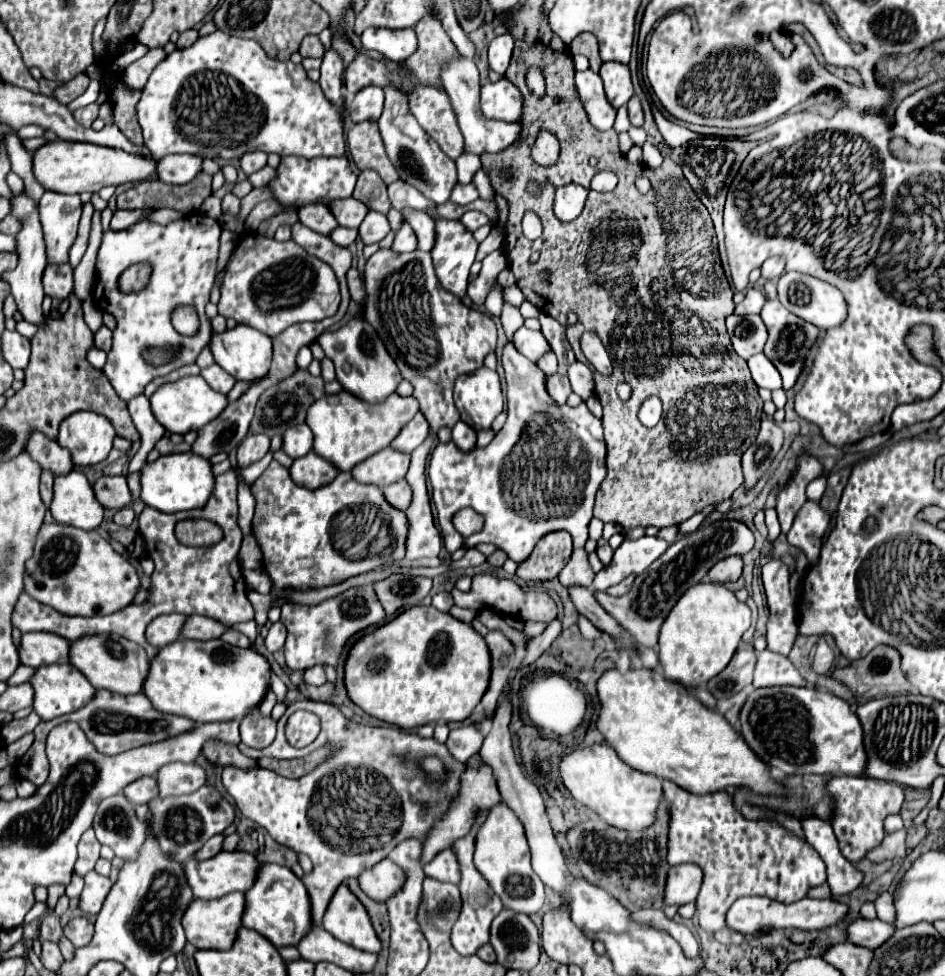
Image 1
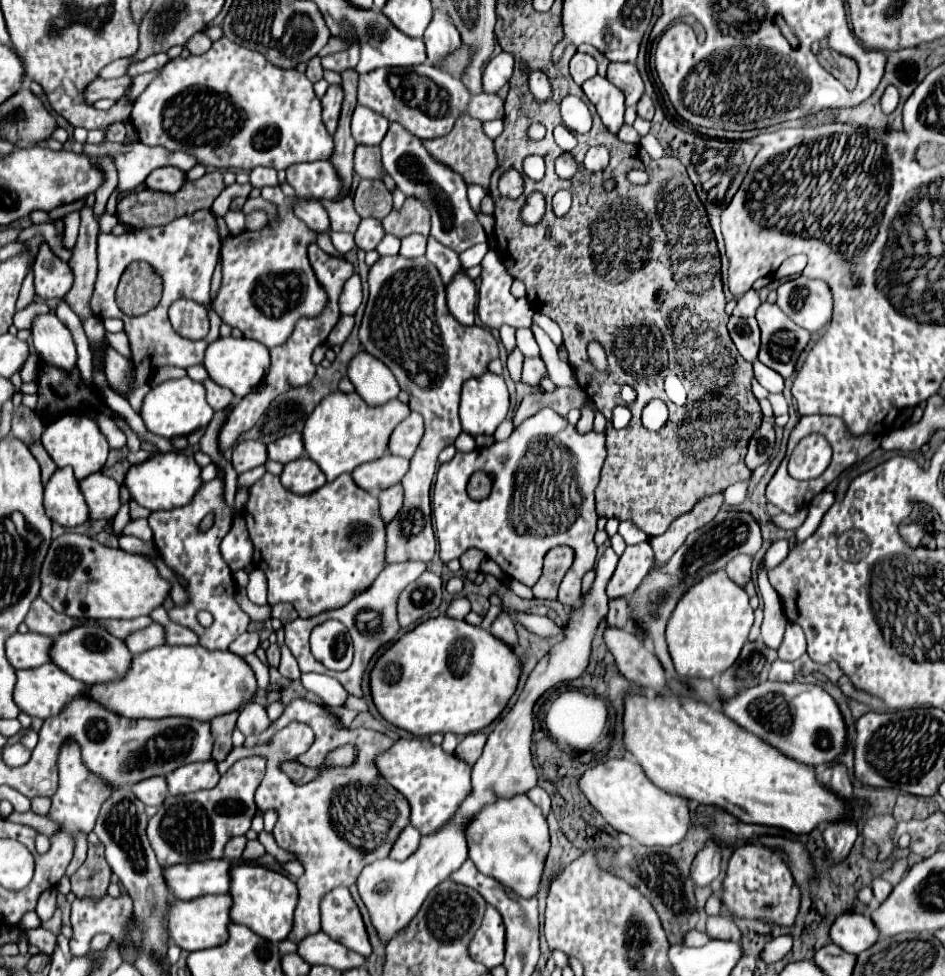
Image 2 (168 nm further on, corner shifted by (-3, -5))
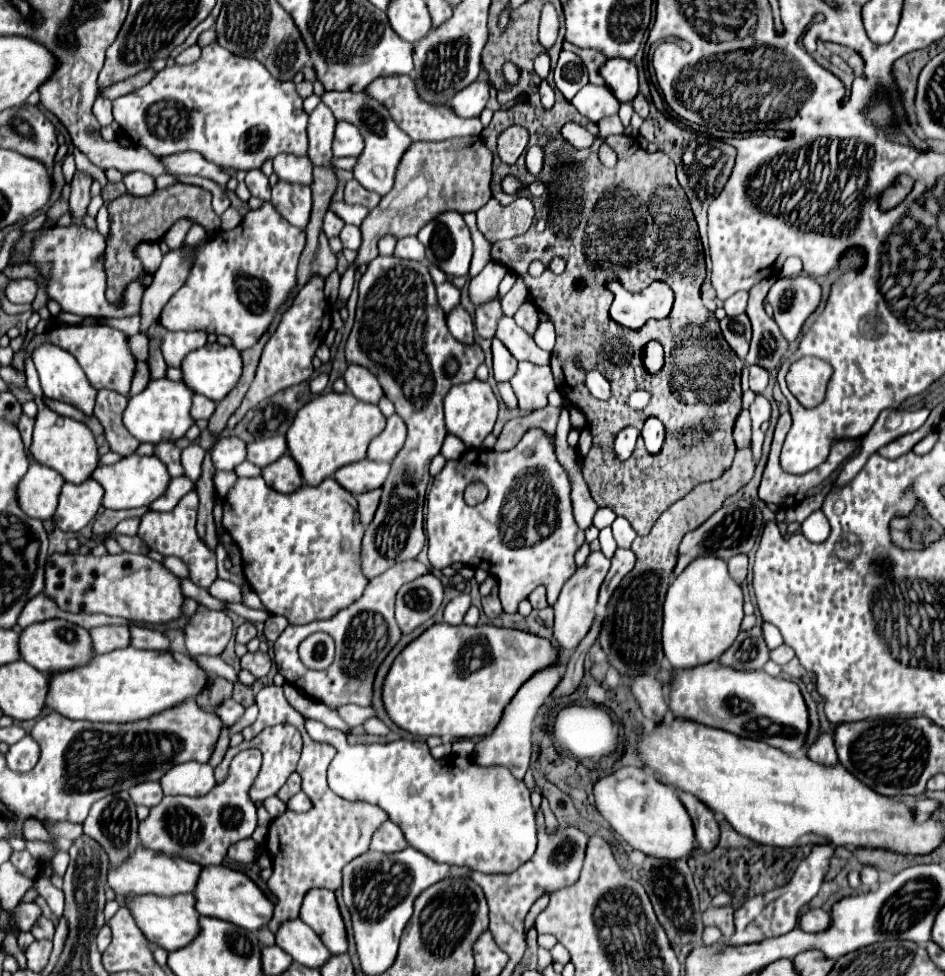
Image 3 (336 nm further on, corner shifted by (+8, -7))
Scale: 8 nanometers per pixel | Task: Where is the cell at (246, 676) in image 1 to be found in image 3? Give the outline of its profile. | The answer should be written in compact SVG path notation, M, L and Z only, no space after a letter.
M124 648L96 654L92 664L72 672L56 672L48 682L46 708L70 718L88 722L134 722L172 708L186 698L196 698L208 682L208 674L184 654L150 652Z

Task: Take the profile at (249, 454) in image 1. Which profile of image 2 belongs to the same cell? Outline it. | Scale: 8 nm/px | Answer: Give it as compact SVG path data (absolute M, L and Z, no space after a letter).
M249 440L249 442L239 442L233 448L233 468L237 474L243 474L263 462L267 462L267 446L259 440Z

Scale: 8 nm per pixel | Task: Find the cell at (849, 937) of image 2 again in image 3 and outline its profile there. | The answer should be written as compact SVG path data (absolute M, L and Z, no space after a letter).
M808 908L800 916L800 928L804 932L822 932L830 924L830 914L824 912L822 908Z

